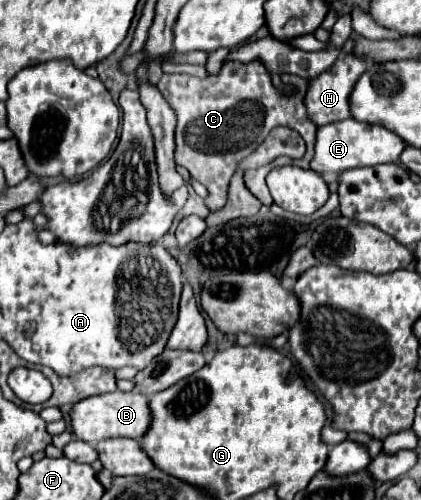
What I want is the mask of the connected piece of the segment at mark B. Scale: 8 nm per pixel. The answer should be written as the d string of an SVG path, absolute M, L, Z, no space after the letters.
M116 390L110 394L98 394L76 402L76 406L72 406L70 410L70 418L72 418L74 436L88 444L96 444L104 438L120 438L120 436L140 440L150 426L150 408L146 396L138 392Z

